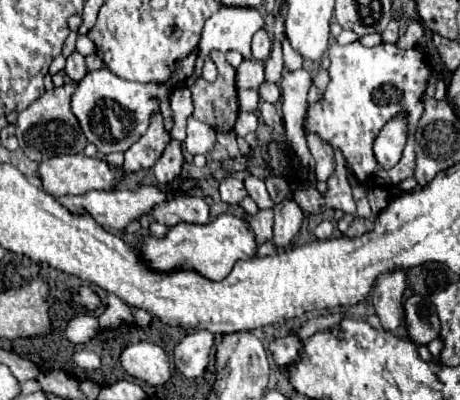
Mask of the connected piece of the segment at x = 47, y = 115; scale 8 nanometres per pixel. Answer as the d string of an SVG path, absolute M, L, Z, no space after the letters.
M64 83L62 87L54 87L46 91L40 99L36 99L28 109L18 115L16 123L16 139L24 155L36 163L48 161L50 157L58 157L64 153L82 153L86 147L86 137L70 111L70 97L74 93L72 83Z

